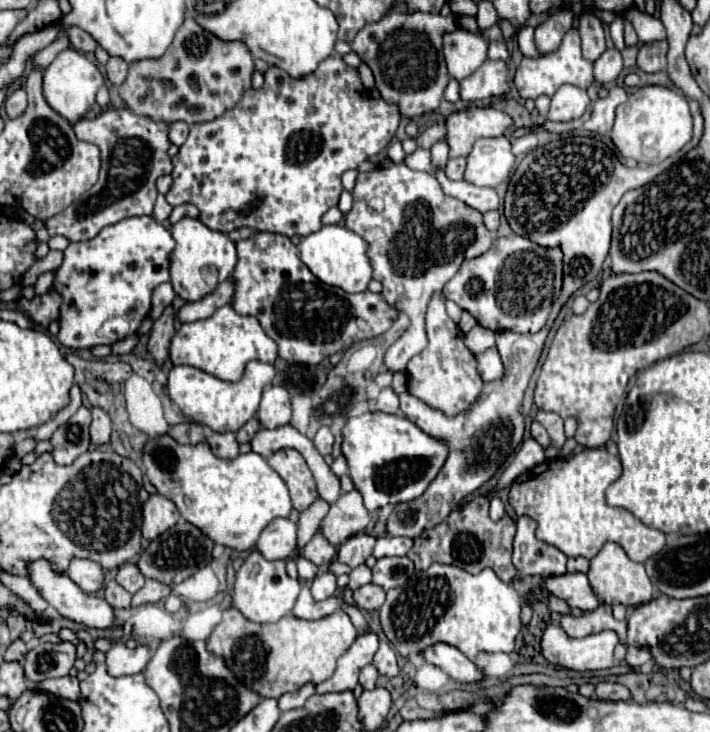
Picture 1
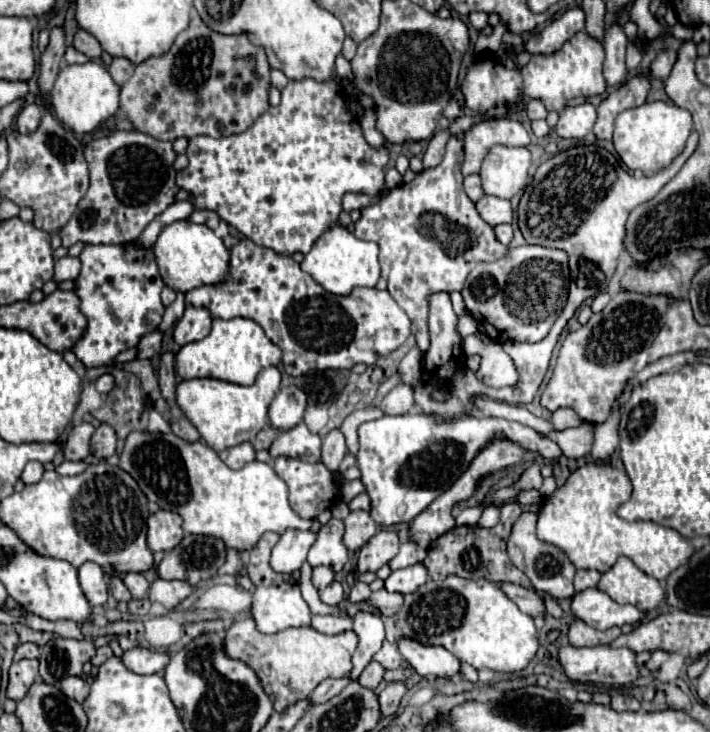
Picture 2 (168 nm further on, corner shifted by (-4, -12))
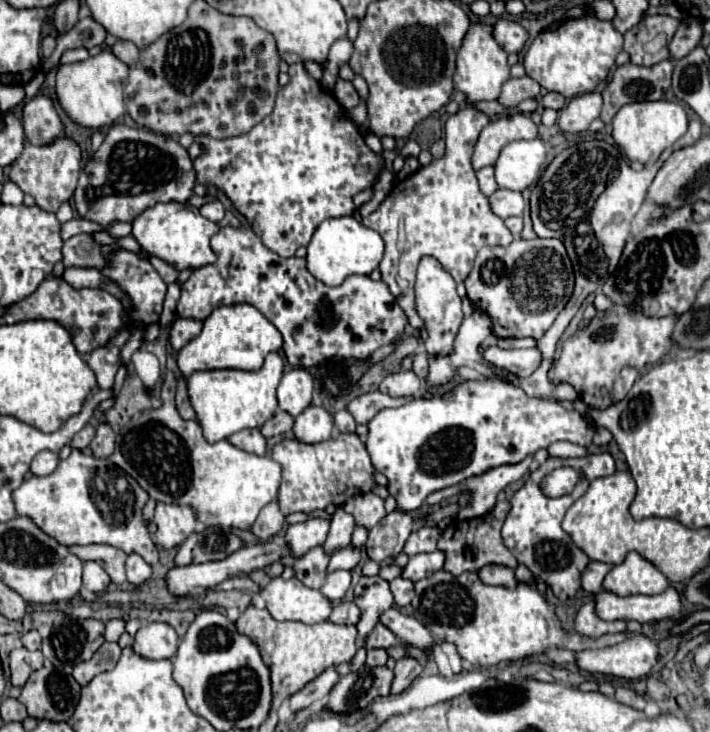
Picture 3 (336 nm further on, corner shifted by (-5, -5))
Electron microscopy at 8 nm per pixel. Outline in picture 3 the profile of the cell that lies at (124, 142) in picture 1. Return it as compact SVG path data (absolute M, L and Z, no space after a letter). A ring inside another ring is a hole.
M124 123L112 125L94 159L82 169L74 191L74 207L80 217L108 225L112 221L132 221L142 209L162 201L186 203L196 185L196 171L188 151L174 139Z

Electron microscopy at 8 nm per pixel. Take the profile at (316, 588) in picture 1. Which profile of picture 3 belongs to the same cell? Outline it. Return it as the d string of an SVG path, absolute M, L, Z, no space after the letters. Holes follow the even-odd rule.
M332 571L320 591L330 601L340 601L340 599L344 599L344 595L346 595L346 591L350 587L350 579L352 579L350 571Z

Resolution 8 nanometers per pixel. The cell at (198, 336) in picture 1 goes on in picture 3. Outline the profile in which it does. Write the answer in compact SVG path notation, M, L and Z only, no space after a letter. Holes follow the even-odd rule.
M250 303L222 305L216 307L208 319L204 319L200 335L194 337L178 353L178 367L184 377L190 377L194 371L206 371L206 369L258 371L264 363L264 357L280 349L282 349L280 331L256 307L252 307Z

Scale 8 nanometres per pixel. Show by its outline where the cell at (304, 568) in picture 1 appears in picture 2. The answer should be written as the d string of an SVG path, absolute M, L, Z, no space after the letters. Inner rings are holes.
M321 566L321 568L315 568L315 570L313 570L313 586L315 586L319 592L323 592L323 590L333 582L333 578L335 578L335 572L333 572L331 568Z

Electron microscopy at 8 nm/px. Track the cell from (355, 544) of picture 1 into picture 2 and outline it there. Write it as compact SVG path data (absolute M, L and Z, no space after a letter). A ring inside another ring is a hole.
M379 532L375 534L361 550L357 558L357 574L377 572L383 564L387 564L399 552L399 538L395 532Z

